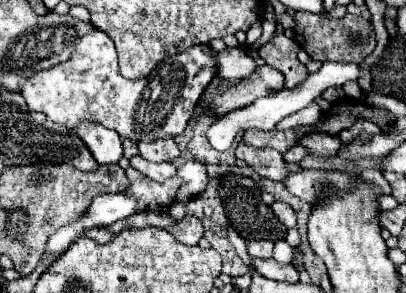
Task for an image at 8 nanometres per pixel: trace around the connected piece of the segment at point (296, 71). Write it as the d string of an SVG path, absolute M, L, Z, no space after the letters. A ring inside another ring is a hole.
M274 34L266 44L260 46L260 56L264 58L264 62L284 74L286 88L302 84L304 78L308 76L306 66L296 58L298 50L300 46L292 38L286 38L284 34Z

